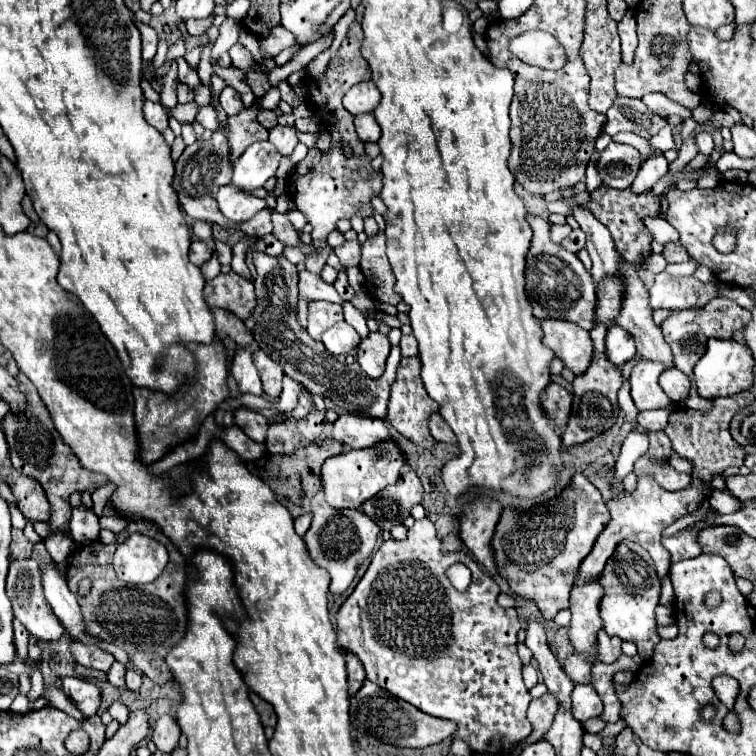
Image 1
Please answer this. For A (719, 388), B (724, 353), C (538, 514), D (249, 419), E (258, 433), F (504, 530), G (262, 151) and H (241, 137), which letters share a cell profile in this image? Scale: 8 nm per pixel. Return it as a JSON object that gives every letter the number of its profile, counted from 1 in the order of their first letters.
{"A":1,"B":1,"C":2,"D":3,"E":3,"F":2,"G":4,"H":5}

